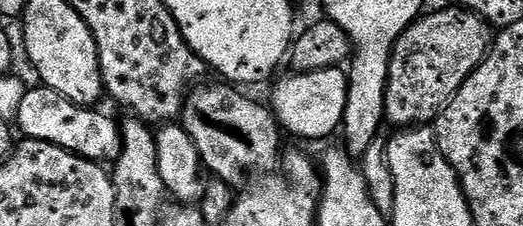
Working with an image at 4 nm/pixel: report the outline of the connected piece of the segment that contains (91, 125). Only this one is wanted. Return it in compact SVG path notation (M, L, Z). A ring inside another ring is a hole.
M38 84L35 87L35 90L34 87L27 89L24 100L20 100L20 112L16 119L16 126L23 130L21 133L25 137L56 144L60 148L70 150L73 154L82 154L85 158L113 160L118 157L118 149L122 146L122 131L117 121L114 123L108 115L101 114L101 109L87 108L69 102L64 96L60 96L47 86Z

